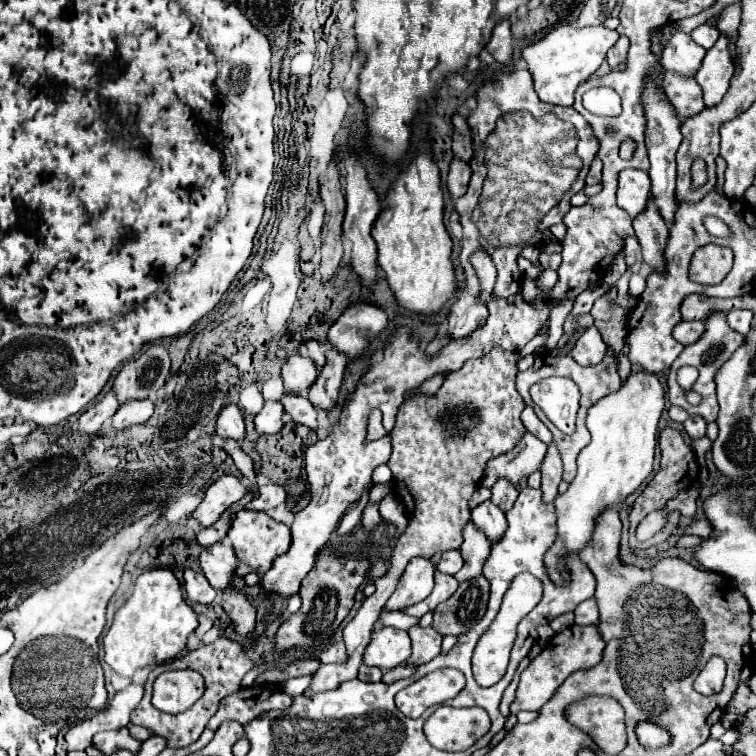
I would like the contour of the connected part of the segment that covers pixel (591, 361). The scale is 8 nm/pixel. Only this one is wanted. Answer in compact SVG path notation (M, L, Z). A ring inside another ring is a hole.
M589 327L575 341L571 357L579 365L597 365L597 363L601 363L605 353L607 353L607 345L603 343L599 331L595 327Z

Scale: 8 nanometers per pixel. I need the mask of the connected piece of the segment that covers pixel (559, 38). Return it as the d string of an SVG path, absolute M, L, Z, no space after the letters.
M559 25L537 43L525 47L523 59L529 63L539 99L553 105L571 105L577 85L587 81L589 75L597 71L597 67L605 61L605 53L617 43L617 39L619 33L603 25L585 29L577 29L575 25Z

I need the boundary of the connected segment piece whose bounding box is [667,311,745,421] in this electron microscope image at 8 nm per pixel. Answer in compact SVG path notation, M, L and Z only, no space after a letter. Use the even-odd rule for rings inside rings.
M713 311L713 315L711 315L709 319L705 319L705 333L701 335L701 339L699 339L697 343L693 343L693 345L685 347L685 349L681 351L681 355L673 361L671 369L669 369L669 375L667 375L667 387L669 387L669 391L667 391L667 395L669 395L671 405L683 407L689 415L701 415L701 417L705 417L707 421L715 421L715 419L717 419L717 411L719 411L719 403L717 403L713 373L717 373L717 371L721 369L721 365L733 355L733 351L737 351L737 347L741 347L743 339L745 339L745 337L743 337L741 333L733 331L733 329L725 323L725 313L715 313L715 311ZM683 365L693 365L693 367L699 369L699 379L697 379L695 385L691 387L691 391L695 391L695 393L701 395L701 403L699 403L699 405L689 405L689 403L687 403L687 399L685 399L685 389L683 389L683 387L677 383L677 379L675 379L677 369L683 367Z

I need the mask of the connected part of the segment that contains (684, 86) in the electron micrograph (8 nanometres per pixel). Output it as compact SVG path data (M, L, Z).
M665 73L663 89L681 119L697 115L705 107L701 87L697 85L695 79L685 79L673 73Z

